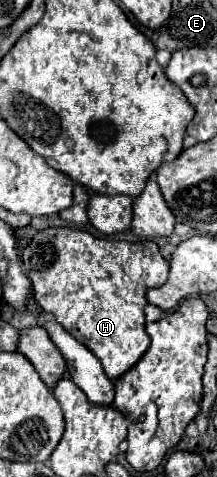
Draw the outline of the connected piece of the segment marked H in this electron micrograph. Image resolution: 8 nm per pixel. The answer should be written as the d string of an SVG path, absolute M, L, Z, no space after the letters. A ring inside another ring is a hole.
M47 228L37 232L23 250L23 270L33 284L39 308L53 314L77 342L91 350L111 380L117 380L141 360L149 348L149 334L145 332L147 290L163 286L169 276L169 262L161 256L155 242L117 242L113 238L95 238L83 230Z

